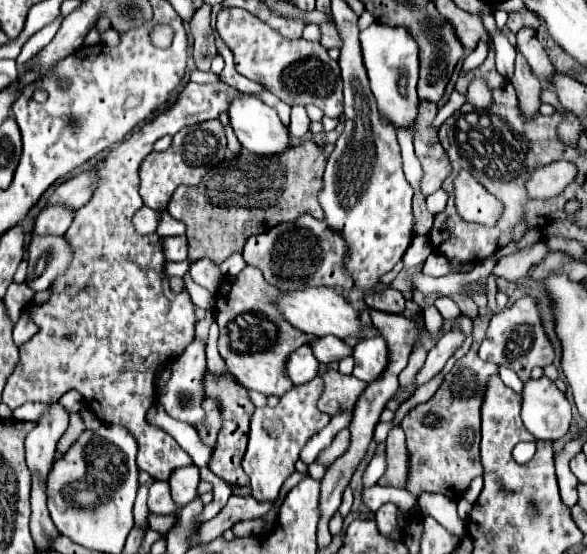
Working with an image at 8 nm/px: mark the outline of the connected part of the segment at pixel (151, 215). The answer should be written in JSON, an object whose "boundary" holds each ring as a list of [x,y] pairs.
{"boundary":[[[141,207],[141,209],[135,213],[133,227],[135,227],[135,231],[137,231],[139,235],[149,235],[149,233],[155,233],[157,221],[159,221],[159,211],[149,209],[149,207]]]}

